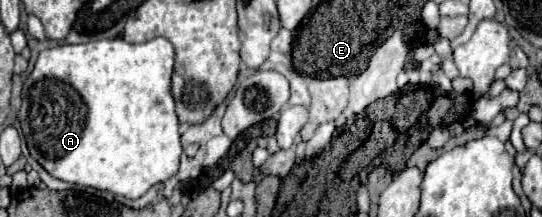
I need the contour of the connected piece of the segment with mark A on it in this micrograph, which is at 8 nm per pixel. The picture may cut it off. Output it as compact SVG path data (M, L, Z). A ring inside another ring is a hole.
M111 38L111 40L92 40L82 44L61 44L55 48L47 48L39 52L39 58L35 62L35 68L25 78L23 92L21 92L21 108L19 108L19 124L27 142L27 148L31 156L53 176L63 182L71 182L77 186L89 186L97 190L107 190L117 196L125 198L141 198L151 186L171 178L179 168L179 156L181 156L181 142L179 142L179 122L175 114L175 102L169 92L173 72L173 46L165 38L153 38L143 44L129 44L123 38Z

